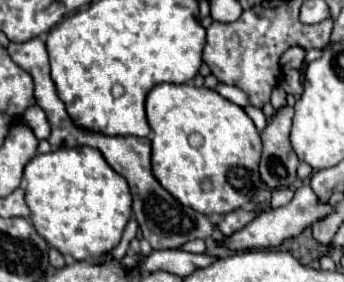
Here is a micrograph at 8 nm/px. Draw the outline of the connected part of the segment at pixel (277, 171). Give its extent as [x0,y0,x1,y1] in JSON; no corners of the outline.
[260,106,298,190]

